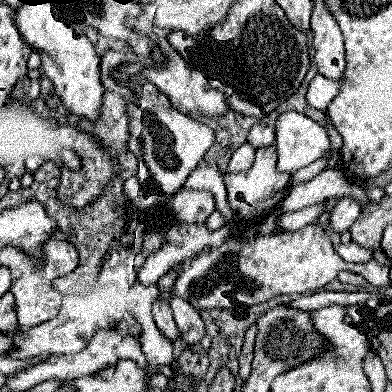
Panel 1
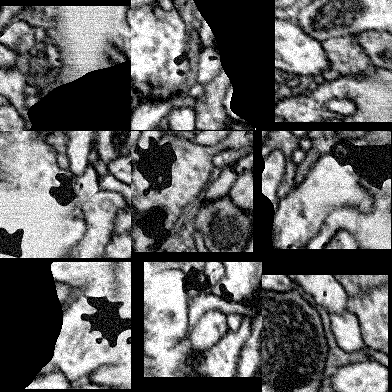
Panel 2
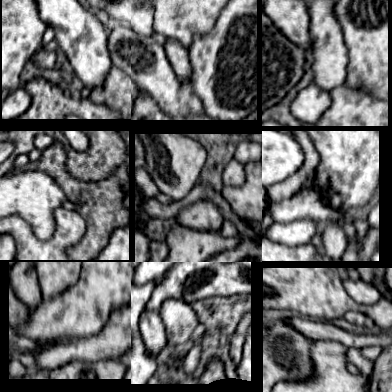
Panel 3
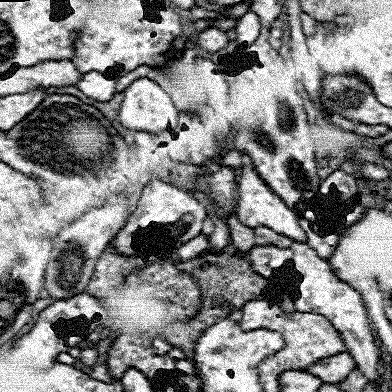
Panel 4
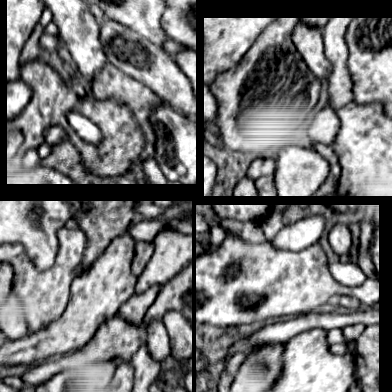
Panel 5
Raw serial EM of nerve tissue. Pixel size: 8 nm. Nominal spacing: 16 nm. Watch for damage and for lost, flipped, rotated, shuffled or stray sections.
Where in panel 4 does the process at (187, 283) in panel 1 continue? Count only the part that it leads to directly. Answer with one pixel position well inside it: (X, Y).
(272, 128)

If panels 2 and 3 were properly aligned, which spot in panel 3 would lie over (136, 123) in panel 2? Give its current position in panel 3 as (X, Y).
(296, 201)

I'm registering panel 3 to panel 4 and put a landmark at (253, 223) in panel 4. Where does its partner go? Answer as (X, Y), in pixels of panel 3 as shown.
(170, 242)

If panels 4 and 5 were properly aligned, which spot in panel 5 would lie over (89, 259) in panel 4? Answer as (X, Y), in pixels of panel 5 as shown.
(140, 74)

